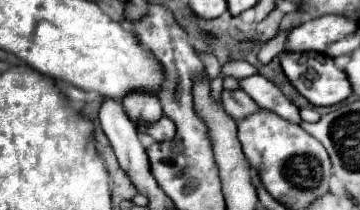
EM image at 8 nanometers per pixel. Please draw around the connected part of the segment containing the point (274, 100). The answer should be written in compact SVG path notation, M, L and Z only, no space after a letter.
M252 75L252 77L246 77L246 79L238 79L240 83L240 89L246 91L260 109L270 109L274 113L278 113L280 117L292 121L292 123L300 123L300 113L298 113L298 107L294 107L284 95L282 91L270 83L266 77L262 75Z

